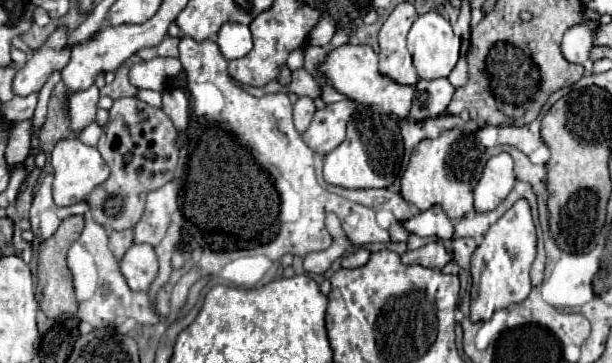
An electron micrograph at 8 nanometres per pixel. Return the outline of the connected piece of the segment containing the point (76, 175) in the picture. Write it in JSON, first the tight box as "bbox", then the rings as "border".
{"bbox":[51,137,109,207],"border":[[[77,137],[63,139],[55,145],[53,155],[51,155],[51,165],[53,165],[53,175],[55,175],[53,199],[57,205],[63,205],[63,207],[85,201],[87,195],[109,177],[109,167],[105,165],[99,151],[95,147],[83,145]]]}

